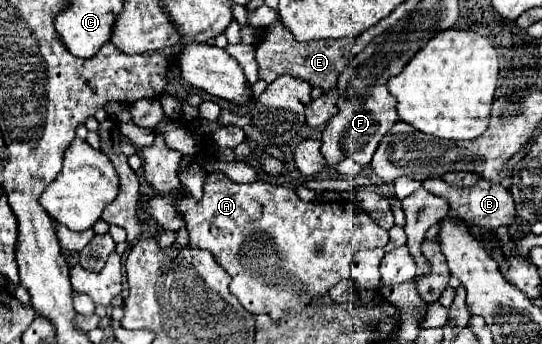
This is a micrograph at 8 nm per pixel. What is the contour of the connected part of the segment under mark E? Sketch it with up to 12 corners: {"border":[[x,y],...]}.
{"border":[[283,22],[255,46],[259,80],[289,74],[323,92],[357,38],[299,44]]}

